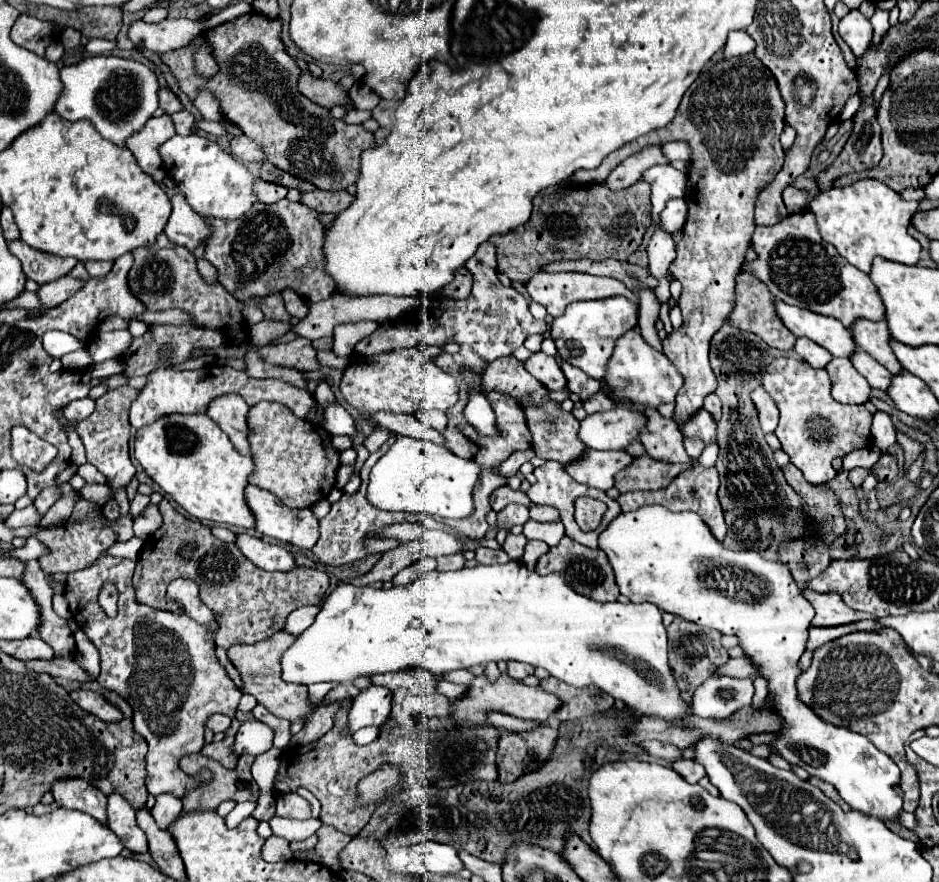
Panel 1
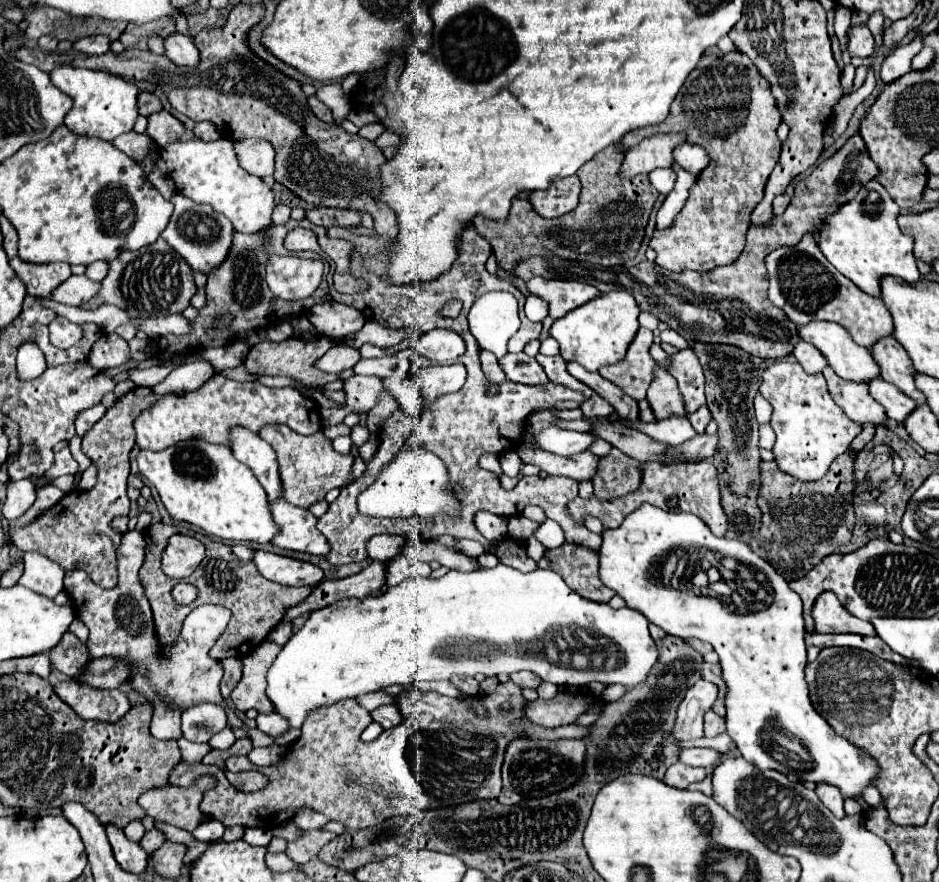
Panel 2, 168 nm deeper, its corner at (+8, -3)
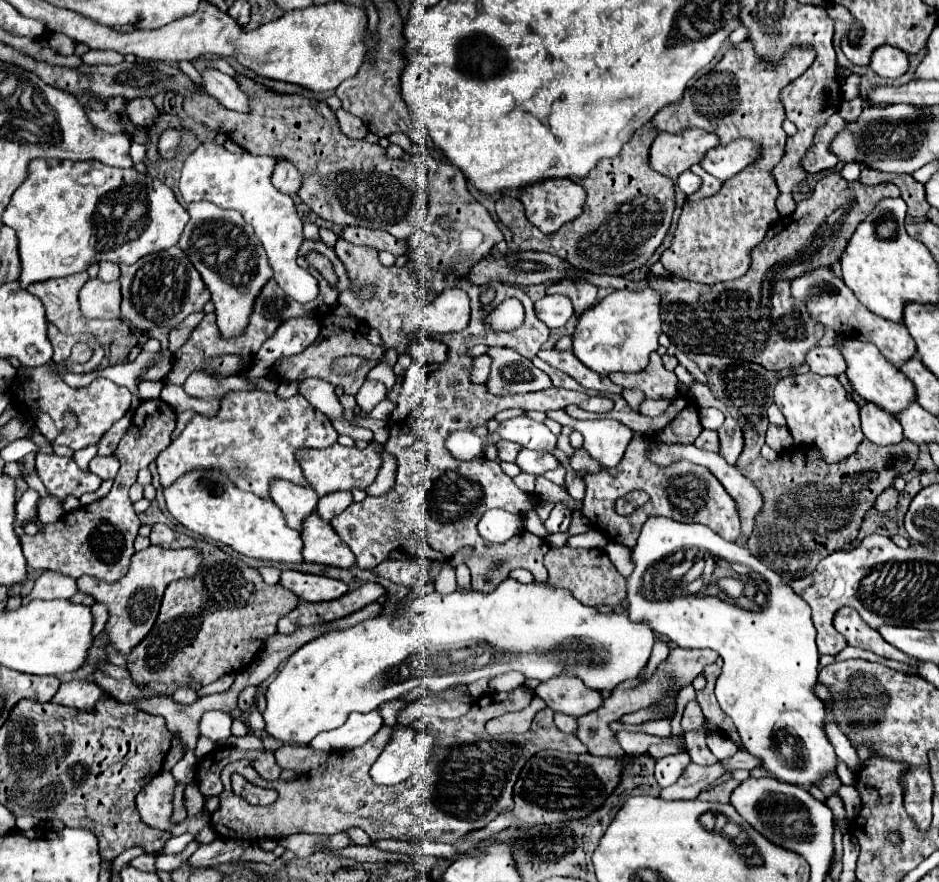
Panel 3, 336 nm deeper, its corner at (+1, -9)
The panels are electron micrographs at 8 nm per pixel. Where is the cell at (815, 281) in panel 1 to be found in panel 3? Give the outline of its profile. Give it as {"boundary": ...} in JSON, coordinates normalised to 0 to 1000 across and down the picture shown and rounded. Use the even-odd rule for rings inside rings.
{"boundary":[[[869,303],[869,305],[863,305],[860,310],[848,314],[841,323],[841,330],[848,341],[854,341],[858,346],[865,364],[875,366],[880,373],[886,373],[890,380],[912,382],[916,387],[931,389],[937,396],[937,400],[952,414],[958,414],[958,412],[967,409],[969,405],[973,405],[976,391],[973,391],[973,384],[969,382],[967,373],[954,364],[946,364],[946,362],[935,359],[929,353],[924,353],[884,303]]]}

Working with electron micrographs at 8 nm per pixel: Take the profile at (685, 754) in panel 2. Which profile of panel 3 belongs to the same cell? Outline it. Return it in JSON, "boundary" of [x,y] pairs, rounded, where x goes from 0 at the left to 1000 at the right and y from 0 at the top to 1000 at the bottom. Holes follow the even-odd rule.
{"boundary":[[[786,851],[784,856],[775,858],[775,861],[769,861],[767,863],[771,867],[773,874],[784,874],[784,872],[803,872],[809,867],[809,863],[805,858],[801,858],[799,854],[792,854],[792,851]]]}

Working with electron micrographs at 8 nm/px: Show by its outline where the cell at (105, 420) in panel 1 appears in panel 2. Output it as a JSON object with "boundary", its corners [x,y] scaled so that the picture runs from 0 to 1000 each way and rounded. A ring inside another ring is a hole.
{"boundary":[[[146,439],[129,450],[112,473],[97,484],[88,495],[86,509],[105,529],[105,543],[95,557],[78,557],[69,561],[61,573],[46,579],[39,588],[27,598],[10,600],[12,616],[22,625],[39,625],[59,638],[65,638],[69,647],[88,645],[103,663],[116,668],[125,661],[125,632],[122,625],[129,618],[129,604],[118,598],[118,588],[137,584],[135,541],[137,541],[137,514],[144,505],[144,475],[169,455],[169,448],[159,439]]]}

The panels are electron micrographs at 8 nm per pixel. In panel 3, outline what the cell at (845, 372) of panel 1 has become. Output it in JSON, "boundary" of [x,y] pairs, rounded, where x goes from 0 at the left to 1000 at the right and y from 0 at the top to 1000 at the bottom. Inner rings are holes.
{"boundary":[[[927,455],[916,461],[916,475],[922,498],[933,505],[952,505],[958,502],[963,495],[961,482],[948,468],[941,468],[941,464],[929,459]]]}

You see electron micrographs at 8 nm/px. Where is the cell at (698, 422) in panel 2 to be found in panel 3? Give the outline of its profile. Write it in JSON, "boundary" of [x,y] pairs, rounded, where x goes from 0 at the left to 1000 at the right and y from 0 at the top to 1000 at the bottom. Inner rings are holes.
{"boundary":[[[750,486],[750,489],[743,493],[743,498],[739,500],[739,505],[745,507],[745,509],[763,511],[763,514],[765,514],[765,491],[763,491],[763,489],[754,489],[754,486]]]}

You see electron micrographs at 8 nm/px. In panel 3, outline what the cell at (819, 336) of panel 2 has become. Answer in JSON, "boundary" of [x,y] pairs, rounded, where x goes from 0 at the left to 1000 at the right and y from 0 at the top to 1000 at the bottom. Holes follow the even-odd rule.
{"boundary":[[[895,384],[890,389],[890,393],[895,396],[895,400],[897,400],[897,405],[899,405],[901,414],[903,414],[903,418],[901,418],[903,432],[905,432],[907,441],[918,452],[931,455],[933,459],[937,459],[939,464],[944,464],[950,471],[965,464],[976,452],[971,432],[967,432],[967,427],[963,423],[958,423],[950,412],[946,412],[941,407],[941,402],[933,396],[933,391],[920,389],[916,384]]]}

